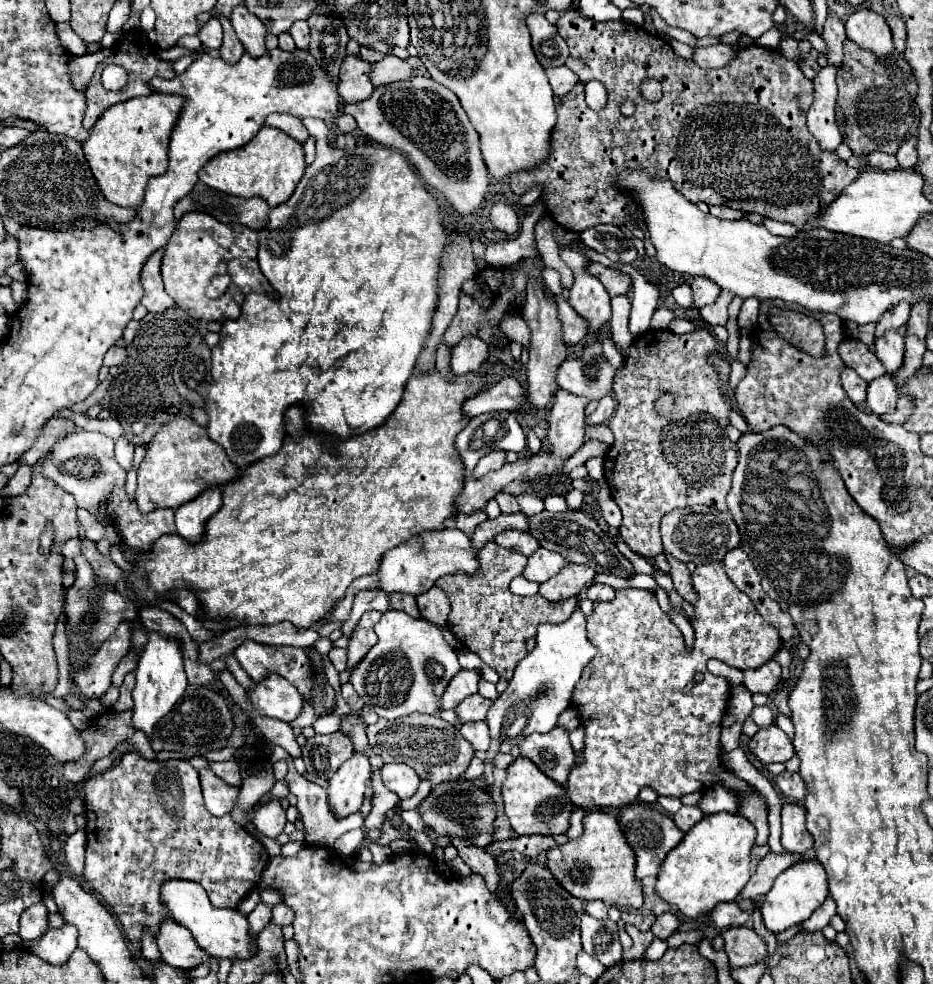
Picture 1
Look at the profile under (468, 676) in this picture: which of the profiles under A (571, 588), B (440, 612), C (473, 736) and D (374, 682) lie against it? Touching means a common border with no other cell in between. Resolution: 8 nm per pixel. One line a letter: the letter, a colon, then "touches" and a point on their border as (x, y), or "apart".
A: apart
B: apart
C: apart
D: touches (446, 689)

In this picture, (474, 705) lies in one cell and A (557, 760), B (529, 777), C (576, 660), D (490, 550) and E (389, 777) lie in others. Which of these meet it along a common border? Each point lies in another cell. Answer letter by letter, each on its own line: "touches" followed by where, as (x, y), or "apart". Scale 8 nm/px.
A: apart
B: apart
C: touches (489, 709)
D: apart
E: apart

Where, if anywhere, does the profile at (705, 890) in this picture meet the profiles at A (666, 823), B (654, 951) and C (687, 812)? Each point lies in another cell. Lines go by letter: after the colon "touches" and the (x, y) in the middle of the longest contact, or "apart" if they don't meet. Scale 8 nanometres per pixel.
A: touches (667, 854)
B: apart
C: touches (695, 824)

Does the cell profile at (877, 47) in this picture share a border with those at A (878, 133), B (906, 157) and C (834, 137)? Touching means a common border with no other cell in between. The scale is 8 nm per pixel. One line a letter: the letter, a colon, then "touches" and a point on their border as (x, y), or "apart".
A: touches (870, 51)
B: apart
C: apart

